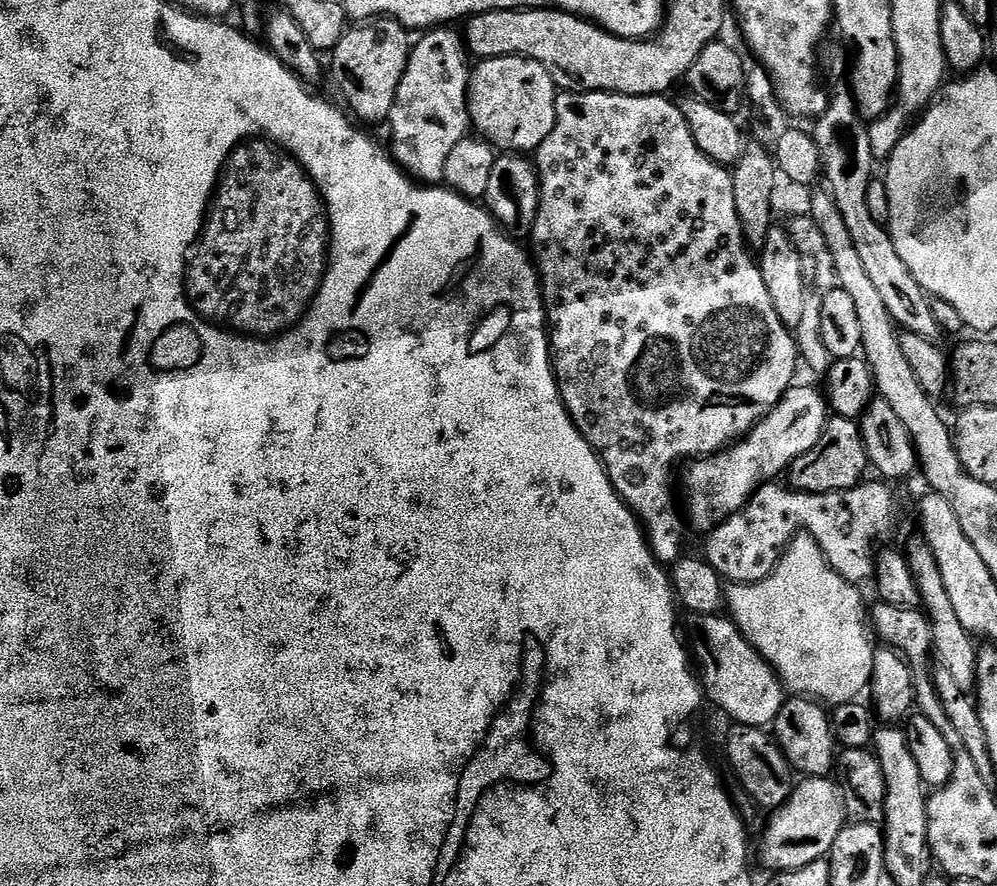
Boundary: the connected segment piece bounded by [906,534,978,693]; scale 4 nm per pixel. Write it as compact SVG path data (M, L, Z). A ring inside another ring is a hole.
M916 534L916 537L909 542L906 555L910 570L914 574L914 582L918 586L923 611L932 624L932 646L935 659L940 659L939 667L946 674L952 675L954 682L963 692L971 693L976 686L977 641L972 633L966 630L966 626L958 622L958 613L955 612L954 605L950 603L950 594L946 594L946 586L942 582L942 570L938 566L934 550L923 535Z

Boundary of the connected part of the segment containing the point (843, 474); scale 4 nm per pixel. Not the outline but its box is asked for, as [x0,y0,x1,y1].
[790,415,869,492]

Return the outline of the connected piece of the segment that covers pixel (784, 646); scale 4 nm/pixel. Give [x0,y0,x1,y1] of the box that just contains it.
[726,534,874,706]

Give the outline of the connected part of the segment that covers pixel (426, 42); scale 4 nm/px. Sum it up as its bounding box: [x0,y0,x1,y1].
[390,26,472,186]

